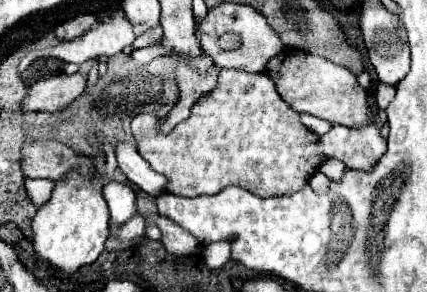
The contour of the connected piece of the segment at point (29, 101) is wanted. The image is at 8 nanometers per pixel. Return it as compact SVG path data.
M58 74L46 80L38 80L28 88L22 102L22 112L56 112L74 102L86 88L86 76L82 74Z

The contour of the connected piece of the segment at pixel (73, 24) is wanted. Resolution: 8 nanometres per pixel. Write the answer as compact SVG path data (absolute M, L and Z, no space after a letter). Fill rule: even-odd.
M80 14L80 16L76 16L72 20L66 20L64 24L56 26L54 34L60 40L74 40L74 38L82 36L94 22L98 22L96 16L92 16L92 14Z

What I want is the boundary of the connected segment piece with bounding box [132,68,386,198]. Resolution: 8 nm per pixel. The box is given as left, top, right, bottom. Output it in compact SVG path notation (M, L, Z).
M222 68L222 70L218 70L218 86L216 86L212 92L206 92L206 94L204 94L204 96L202 96L202 98L192 106L190 118L186 118L184 122L180 122L180 124L178 124L170 134L164 134L164 132L162 132L162 124L164 124L164 118L158 118L156 112L142 112L142 114L138 114L138 116L132 118L132 134L134 134L134 138L136 138L136 148L138 148L140 156L150 164L150 168L152 168L154 172L160 172L160 174L164 174L164 176L168 178L166 190L172 192L172 194L178 194L178 196L216 194L216 192L224 190L226 186L240 186L240 188L246 188L248 192L260 196L260 198L268 198L268 196L288 196L288 194L292 194L292 192L302 190L302 188L308 184L310 176L312 176L312 174L320 168L320 164L322 164L324 160L328 160L328 158L338 158L338 160L342 160L342 162L346 164L346 168L354 168L354 170L366 170L366 172L370 172L370 170L376 166L378 158L382 158L382 154L386 152L386 140L380 136L380 130L378 130L378 126L374 126L374 124L364 126L364 128L358 128L358 130L334 124L334 126L330 128L330 132L326 132L326 134L322 134L322 136L316 134L316 132L312 132L312 130L308 130L308 128L300 122L298 112L294 112L294 110L292 110L292 108L282 100L282 96L280 96L278 90L276 90L276 84L272 82L272 78L270 78L266 72L250 74L250 72L246 72L246 70Z

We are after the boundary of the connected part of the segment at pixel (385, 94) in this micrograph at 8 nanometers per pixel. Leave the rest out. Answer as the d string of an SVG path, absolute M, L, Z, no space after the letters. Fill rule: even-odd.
M378 82L378 86L376 86L376 104L378 104L378 108L384 110L394 100L394 94L396 94L394 86Z

